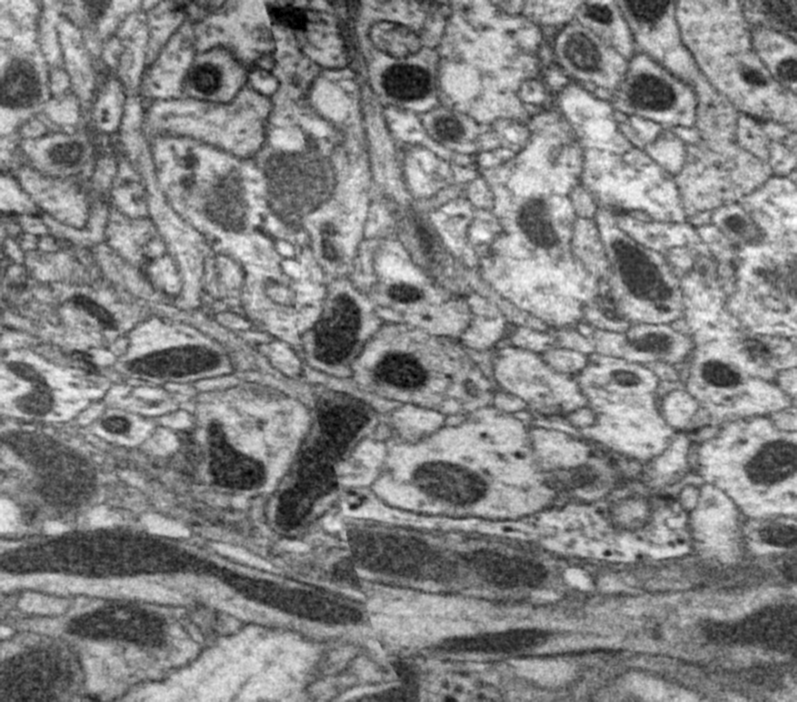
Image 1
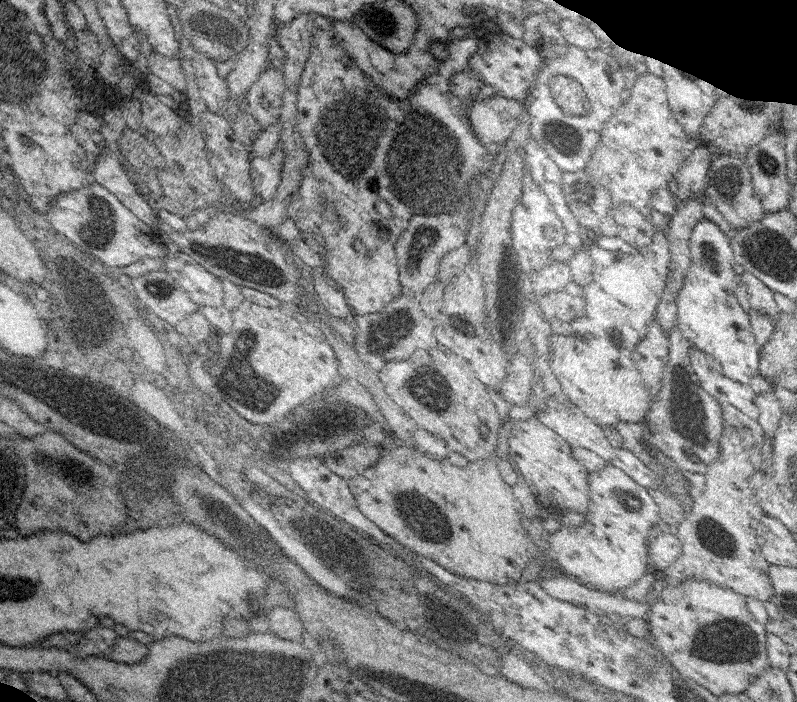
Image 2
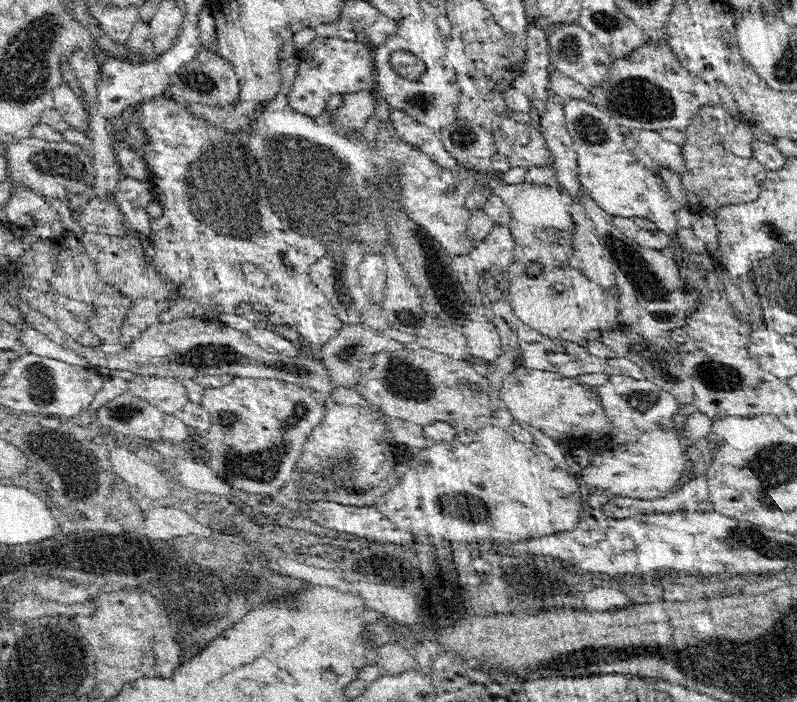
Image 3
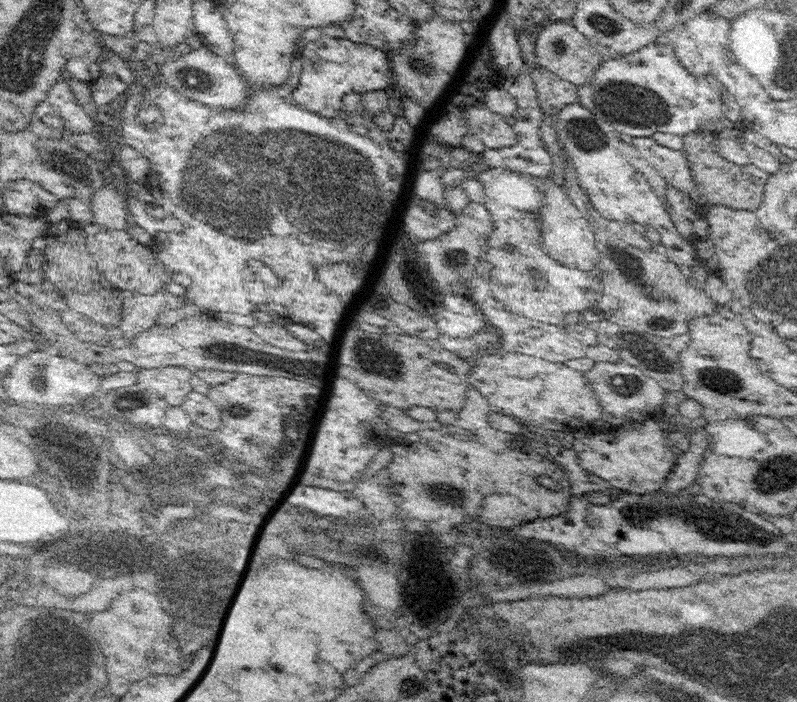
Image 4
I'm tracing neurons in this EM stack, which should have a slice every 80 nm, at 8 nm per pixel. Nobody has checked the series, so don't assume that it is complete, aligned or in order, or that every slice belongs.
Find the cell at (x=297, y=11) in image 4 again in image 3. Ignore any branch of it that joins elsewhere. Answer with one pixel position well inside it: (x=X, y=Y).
(x=262, y=7)

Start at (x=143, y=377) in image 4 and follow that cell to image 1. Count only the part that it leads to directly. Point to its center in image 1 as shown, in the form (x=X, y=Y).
(x=152, y=401)

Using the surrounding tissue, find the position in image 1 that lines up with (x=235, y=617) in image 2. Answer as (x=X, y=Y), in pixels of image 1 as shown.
(x=331, y=682)

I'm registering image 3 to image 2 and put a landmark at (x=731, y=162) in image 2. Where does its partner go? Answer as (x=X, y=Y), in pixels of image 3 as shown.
(x=566, y=33)

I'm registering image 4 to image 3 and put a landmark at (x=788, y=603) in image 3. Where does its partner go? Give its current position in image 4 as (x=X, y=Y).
(x=777, y=592)

